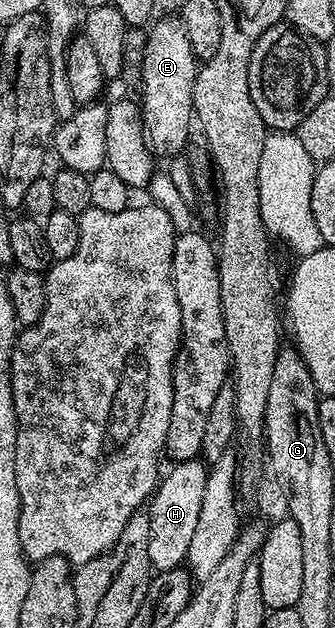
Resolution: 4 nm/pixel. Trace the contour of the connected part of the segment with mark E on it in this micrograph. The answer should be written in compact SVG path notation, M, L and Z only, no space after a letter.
M166 16L163 20L157 20L149 25L146 33L140 107L151 152L158 158L174 158L190 140L190 124L192 128L195 119L194 83L200 64L194 59L194 51L188 42L188 34L184 34L181 19L174 17L173 20Z

